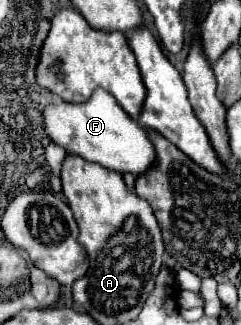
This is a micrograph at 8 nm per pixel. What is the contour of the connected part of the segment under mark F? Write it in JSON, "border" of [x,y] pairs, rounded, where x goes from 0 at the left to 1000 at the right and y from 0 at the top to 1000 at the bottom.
{"border":[[[398,274],[398,286],[357,317],[249,311],[199,323],[183,342],[183,391],[199,422],[282,471],[415,502],[423,514],[481,532],[548,532],[581,545],[647,495],[647,465],[606,397],[581,397],[581,385],[531,360],[490,311],[465,305],[432,274]]]}

